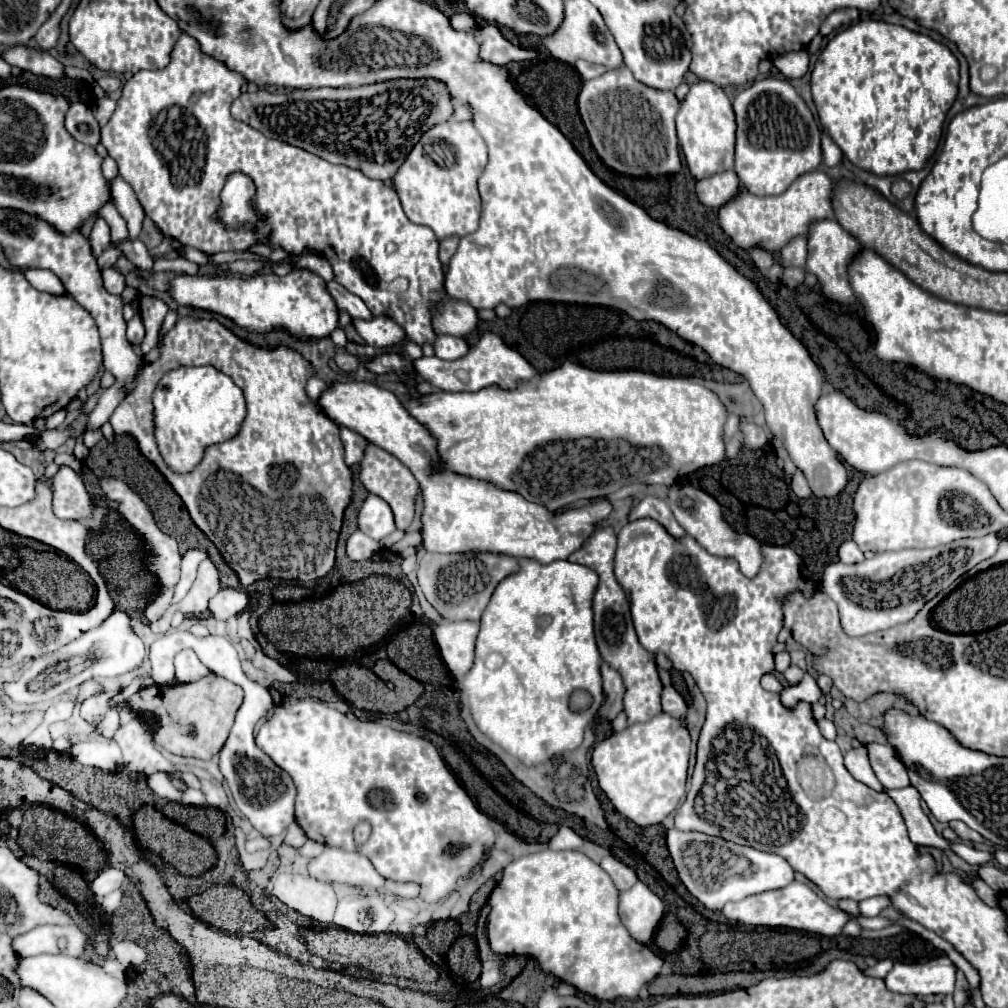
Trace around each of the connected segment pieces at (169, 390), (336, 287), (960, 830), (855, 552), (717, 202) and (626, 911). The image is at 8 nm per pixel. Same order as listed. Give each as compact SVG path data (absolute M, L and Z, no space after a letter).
M188 366L166 372L154 392L154 408L158 446L166 464L178 472L192 470L202 460L206 446L238 434L246 416L242 390L238 390L230 376L212 366Z
M328 282L328 290L334 296L338 310L346 310L352 318L362 318L362 320L374 320L372 312L368 310L368 306L362 302L362 298L350 294L342 284L338 282Z
M950 822L948 824L962 840L970 840L970 842L984 842L984 838L980 834L974 834L974 830L970 830L964 822Z
M854 540L844 542L844 544L840 546L838 554L840 554L840 560L842 560L844 564L854 564L854 562L862 562L862 560L864 560L864 554L862 554L862 550L856 546Z
M734 170L718 172L708 178L695 178L695 180L694 192L696 192L698 200L708 208L718 208L718 206L726 204L740 190L740 182L738 182L738 176L734 174Z
M638 880L630 890L620 892L620 918L636 942L648 944L662 916L662 900L644 882Z

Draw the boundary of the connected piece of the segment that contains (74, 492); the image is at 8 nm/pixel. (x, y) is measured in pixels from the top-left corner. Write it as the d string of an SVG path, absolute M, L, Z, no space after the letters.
M60 466L52 478L54 490L54 514L62 520L82 520L88 518L94 510L92 500L86 492L86 486L78 472L70 466Z

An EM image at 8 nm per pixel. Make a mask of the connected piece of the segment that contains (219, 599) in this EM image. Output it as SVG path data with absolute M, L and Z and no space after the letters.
M222 588L210 602L208 612L212 618L222 618L222 614L240 614L248 608L248 594L236 588Z

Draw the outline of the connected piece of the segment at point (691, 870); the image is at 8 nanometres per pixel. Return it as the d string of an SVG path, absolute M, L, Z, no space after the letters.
M672 828L666 834L666 844L680 880L708 910L720 910L726 902L782 888L794 880L794 870L782 856L738 846L724 838L714 838L700 832L680 832Z

